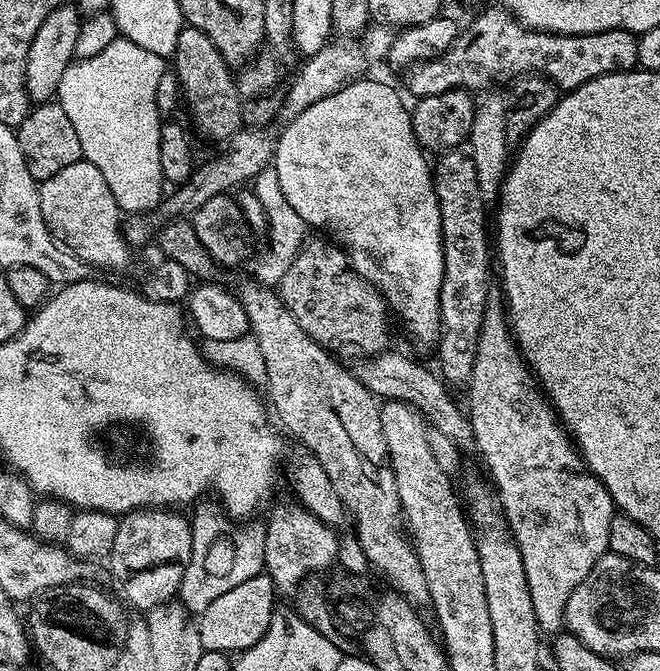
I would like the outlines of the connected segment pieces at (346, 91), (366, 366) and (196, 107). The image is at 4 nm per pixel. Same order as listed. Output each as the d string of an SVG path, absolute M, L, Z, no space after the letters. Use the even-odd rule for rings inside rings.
M361 78L353 80L342 90L330 94L321 101L314 102L298 118L287 121L283 125L284 133L276 136L276 155L274 165L278 172L279 185L282 186L282 193L299 217L304 218L309 229L325 228L329 232L335 243L344 249L348 256L348 261L352 264L352 269L360 275L368 284L373 284L384 296L384 301L388 303L391 315L396 316L404 323L404 328L420 344L435 345L439 338L439 291L442 288L443 278L443 240L442 240L442 220L439 218L438 200L435 196L433 186L433 169L428 162L425 149L420 146L412 133L412 113L409 105L404 105L405 97L395 92L388 84L383 84L380 80L368 80Z
M385 350L361 359L360 365L354 368L356 377L370 390L372 395L381 401L402 400L411 404L413 408L424 418L431 427L437 428L446 434L450 441L454 442L460 450L471 449L474 441L472 439L472 421L468 419L465 409L456 405L456 400L447 392L444 380L435 371L423 368L416 360L403 356L400 352Z
M184 26L178 36L174 62L176 80L184 91L184 100L201 134L212 140L227 141L240 131L240 95L236 89L236 76L222 54L218 54L218 46L214 46L214 42L210 42L202 30Z

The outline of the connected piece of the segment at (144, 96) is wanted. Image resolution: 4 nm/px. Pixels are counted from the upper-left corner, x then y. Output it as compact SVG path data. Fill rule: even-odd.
M118 38L102 54L74 62L58 82L55 99L78 133L82 157L98 166L124 214L151 213L166 192L158 154L162 115L156 105L164 66L166 60L158 54Z

